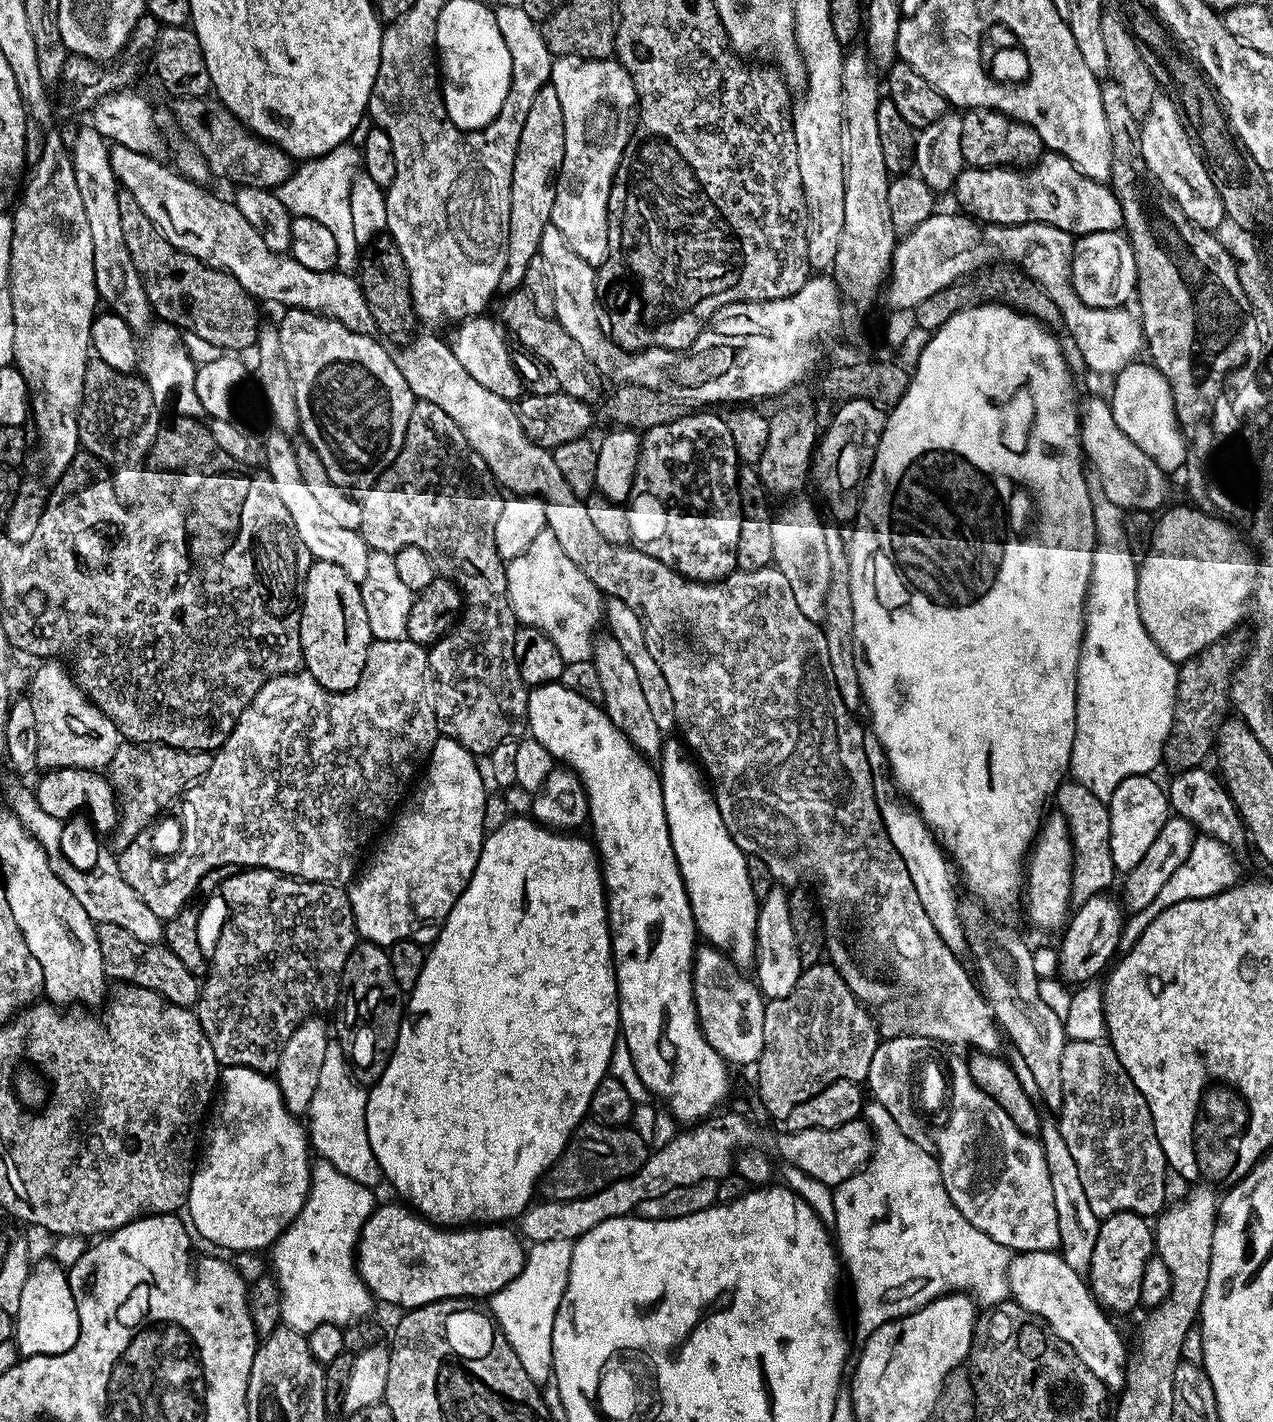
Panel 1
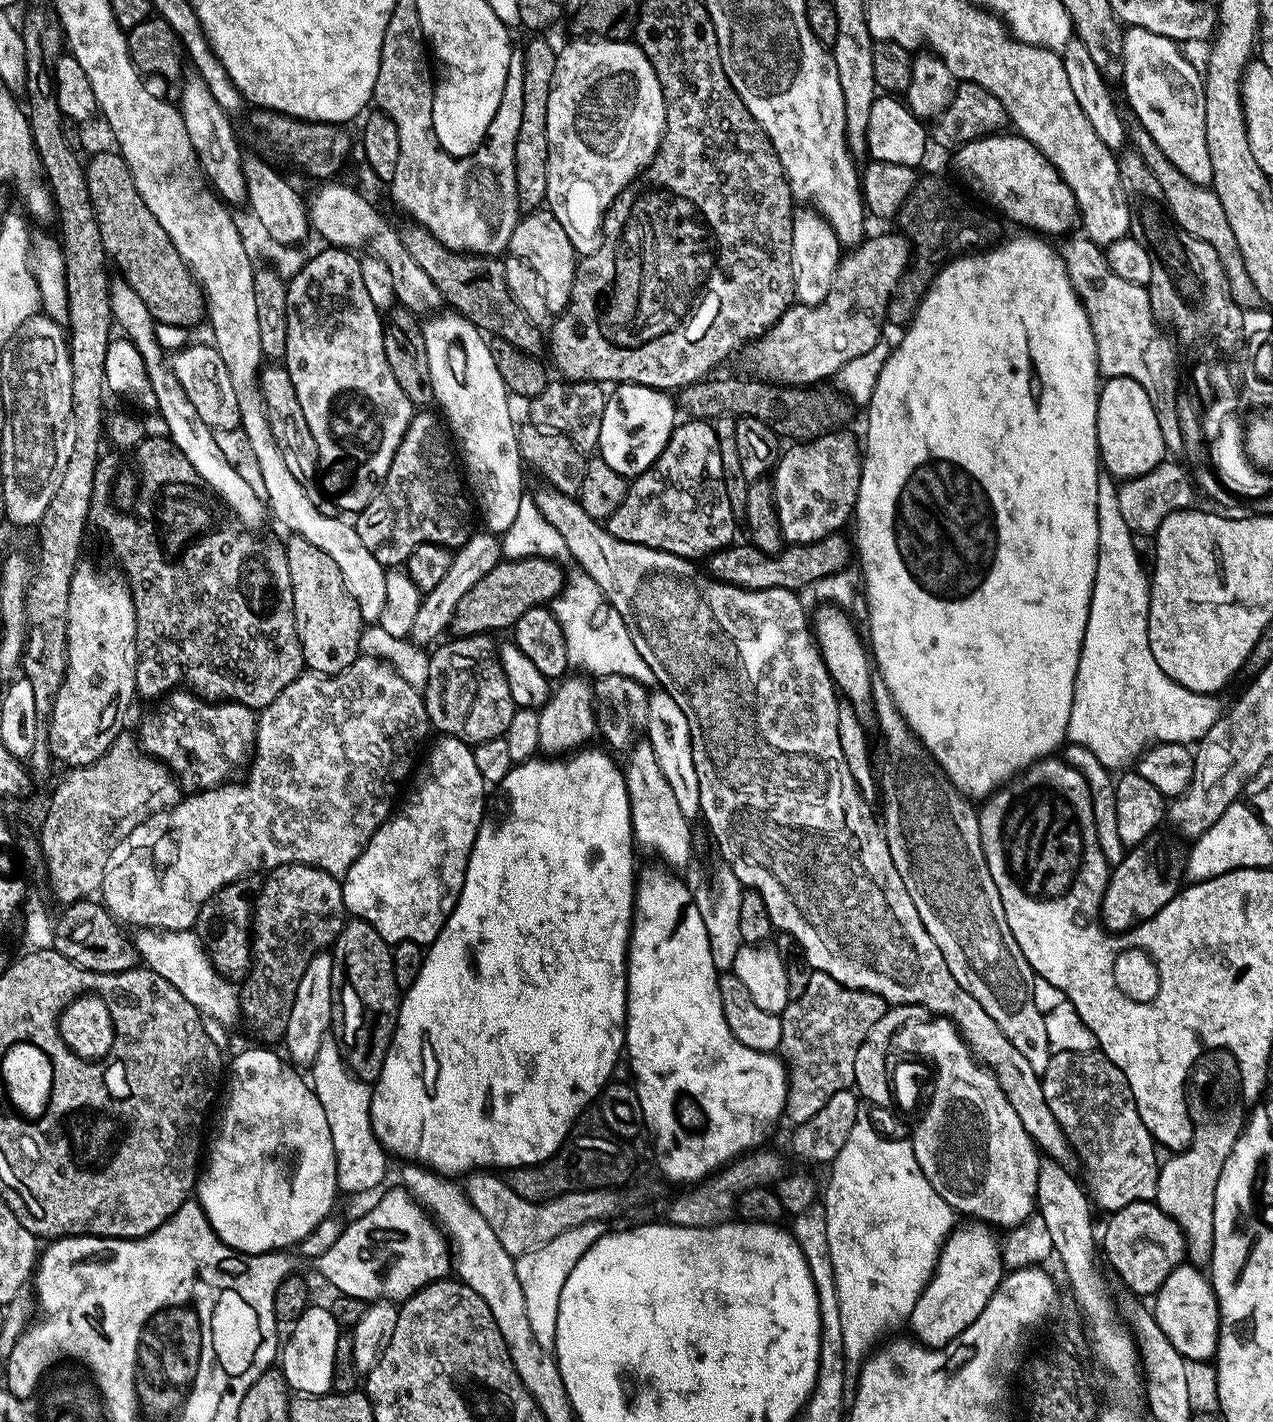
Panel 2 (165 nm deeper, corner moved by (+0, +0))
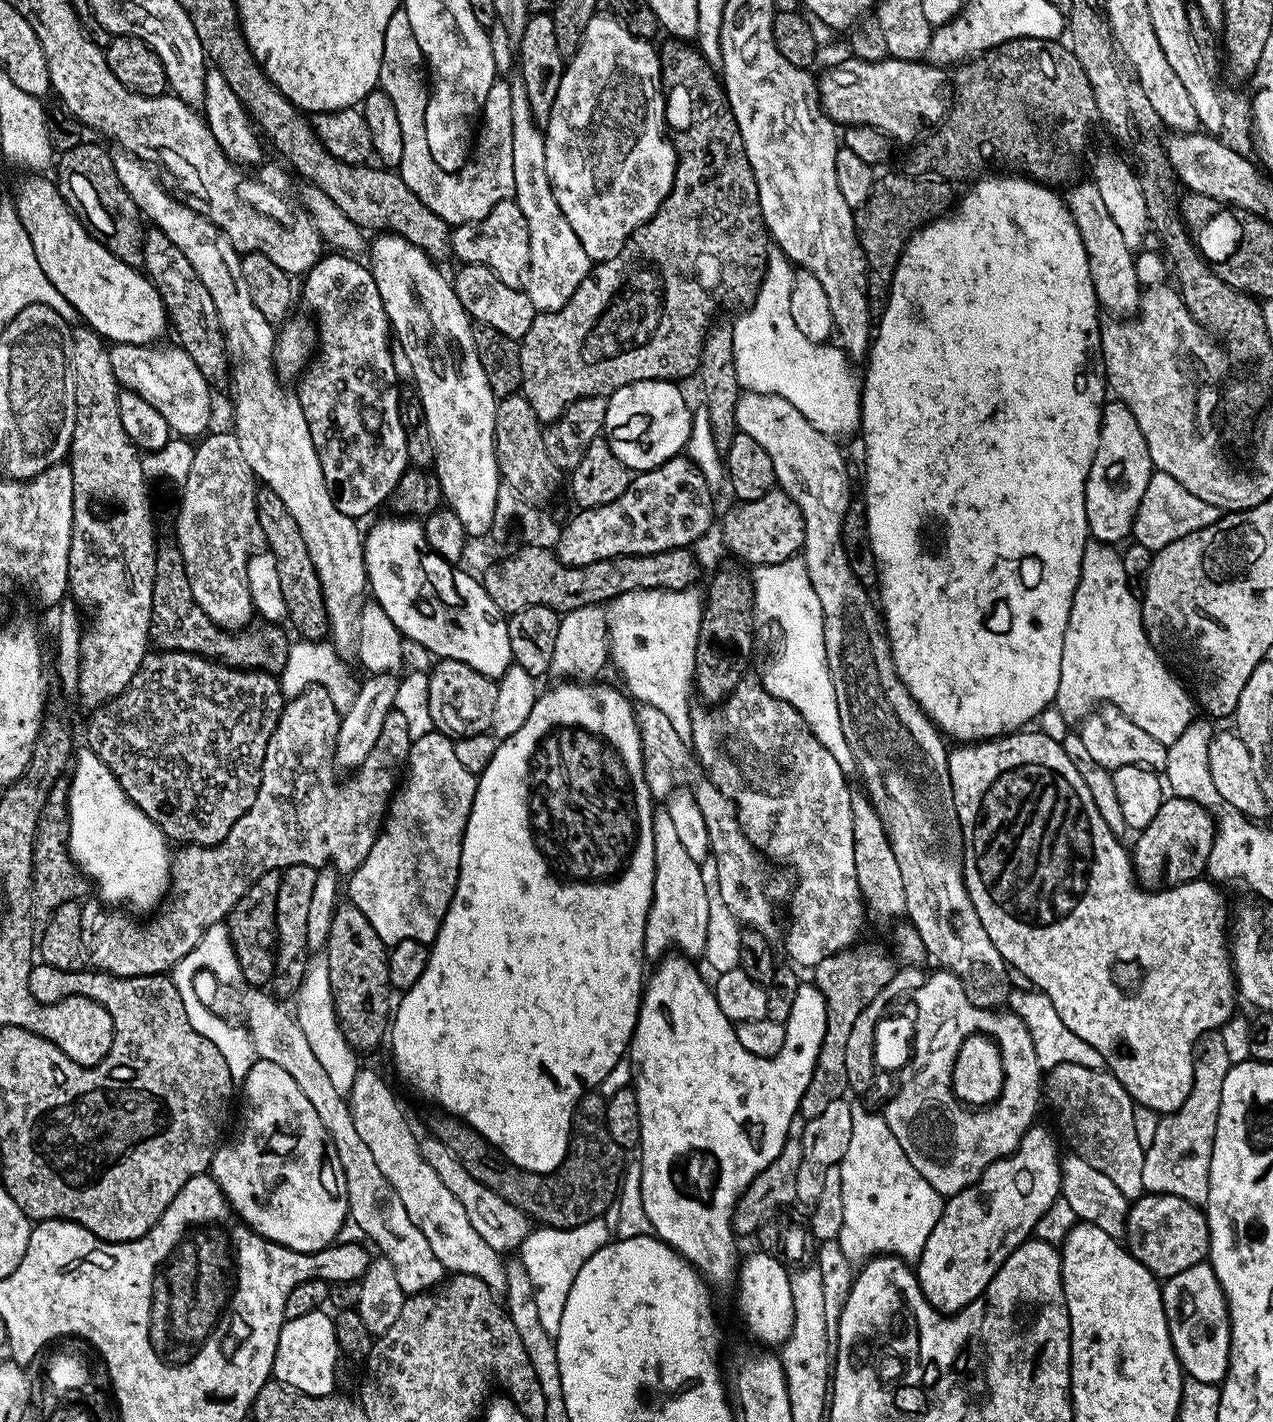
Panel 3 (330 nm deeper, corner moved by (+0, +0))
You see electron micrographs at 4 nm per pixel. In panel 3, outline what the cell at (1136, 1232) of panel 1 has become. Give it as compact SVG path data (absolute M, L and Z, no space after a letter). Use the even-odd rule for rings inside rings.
M1145 1194L1131 1201L1123 1239L1129 1254L1138 1258L1146 1270L1158 1278L1167 1278L1208 1260L1208 1217L1201 1205L1186 1202L1186 1198L1174 1194Z

